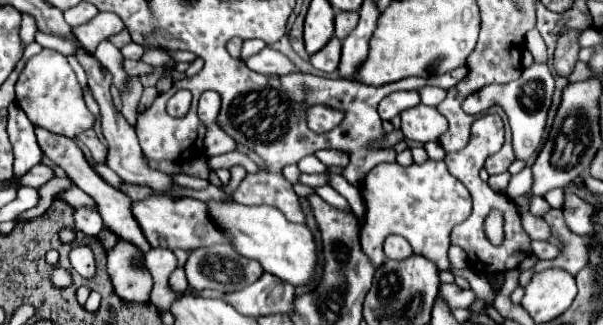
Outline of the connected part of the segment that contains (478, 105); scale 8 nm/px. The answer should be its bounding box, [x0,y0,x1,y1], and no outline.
[463,63,555,161]

